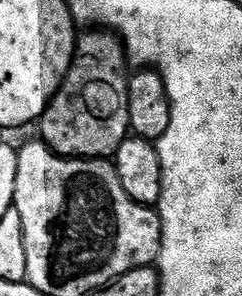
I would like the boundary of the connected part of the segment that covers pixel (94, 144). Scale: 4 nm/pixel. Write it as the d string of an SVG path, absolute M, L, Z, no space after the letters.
M93 28L78 37L73 48L73 62L65 73L65 80L53 95L53 101L39 119L40 137L50 150L62 158L100 158L108 159L119 144L130 133L129 113L127 112L127 59L125 46L116 33L105 28Z

